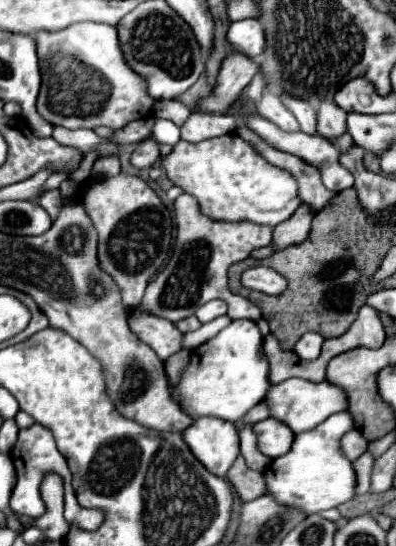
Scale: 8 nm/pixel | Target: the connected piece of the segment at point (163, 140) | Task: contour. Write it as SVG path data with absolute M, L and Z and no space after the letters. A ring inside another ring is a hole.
M155 118L155 126L153 126L151 136L155 136L155 140L159 140L159 144L171 144L171 146L181 140L179 128L173 122L161 120L161 118Z

